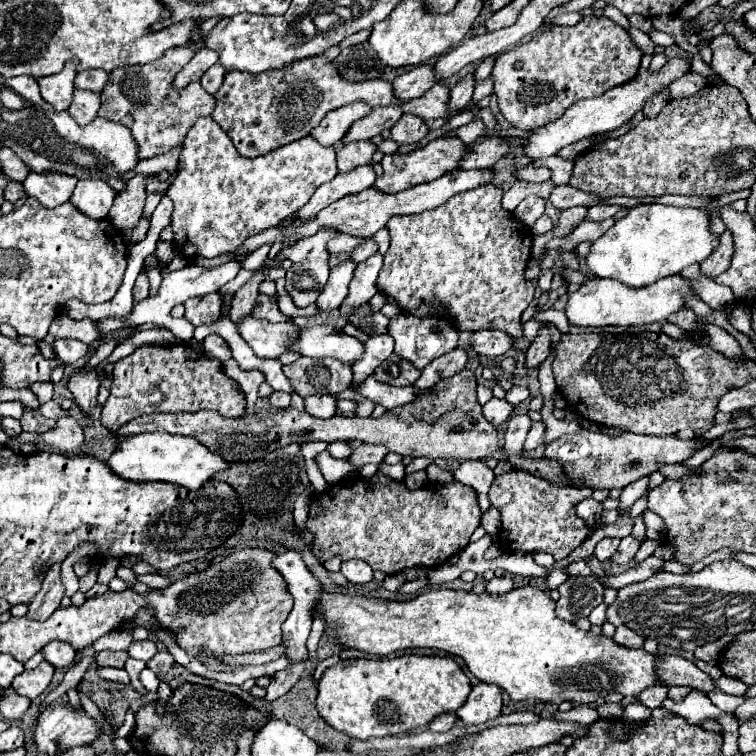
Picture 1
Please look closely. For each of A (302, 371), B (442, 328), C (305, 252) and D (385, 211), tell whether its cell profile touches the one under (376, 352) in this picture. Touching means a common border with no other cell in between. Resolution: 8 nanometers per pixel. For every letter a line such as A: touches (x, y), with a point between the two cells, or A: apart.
A: touches (352, 372)
B: touches (393, 341)
C: apart
D: apart

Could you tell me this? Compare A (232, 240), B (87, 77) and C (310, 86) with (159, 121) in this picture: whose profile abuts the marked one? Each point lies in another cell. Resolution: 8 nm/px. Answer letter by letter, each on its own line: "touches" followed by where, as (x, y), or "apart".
A: touches (193, 126)
B: touches (105, 84)
C: touches (215, 105)

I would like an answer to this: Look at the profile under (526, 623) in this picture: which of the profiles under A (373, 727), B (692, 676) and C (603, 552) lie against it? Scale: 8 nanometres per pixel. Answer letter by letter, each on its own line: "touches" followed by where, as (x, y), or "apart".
A: touches (379, 656)
B: touches (658, 670)
C: apart

